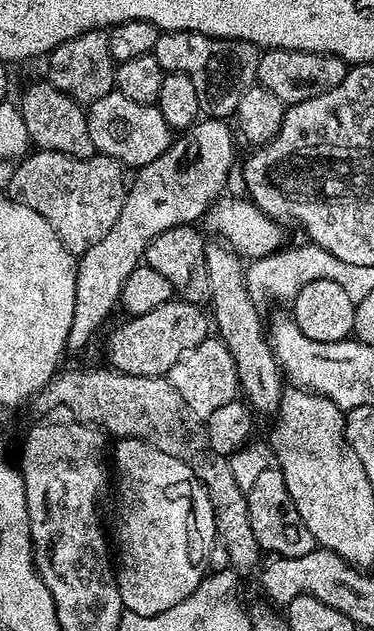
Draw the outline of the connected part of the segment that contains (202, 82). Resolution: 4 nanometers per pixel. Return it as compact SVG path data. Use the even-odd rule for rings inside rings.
M165 31L152 54L165 73L186 73L198 93L198 105L205 116L227 120L235 116L242 93L256 83L261 48L241 39L216 39L193 31Z

